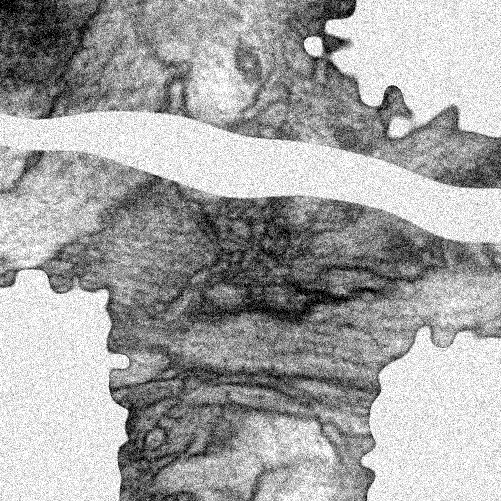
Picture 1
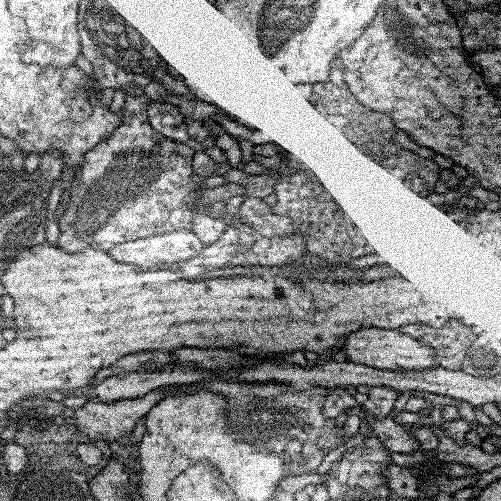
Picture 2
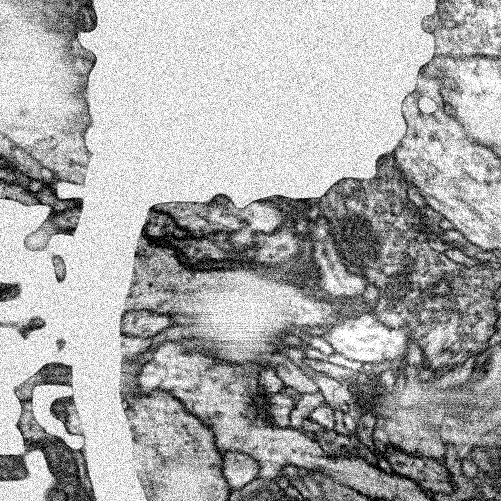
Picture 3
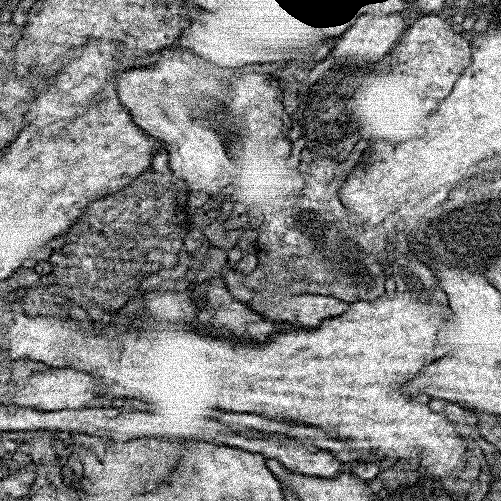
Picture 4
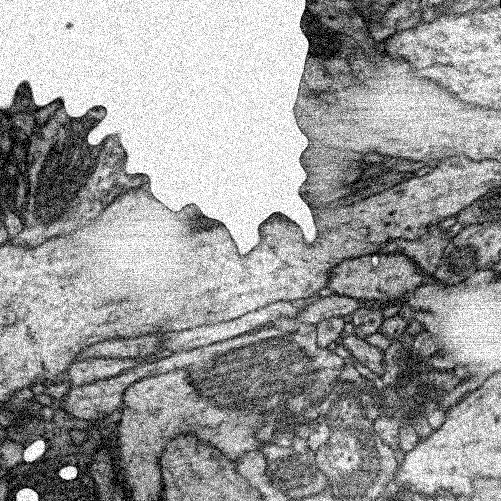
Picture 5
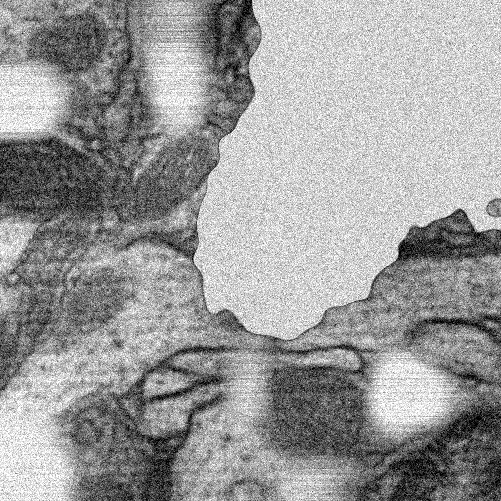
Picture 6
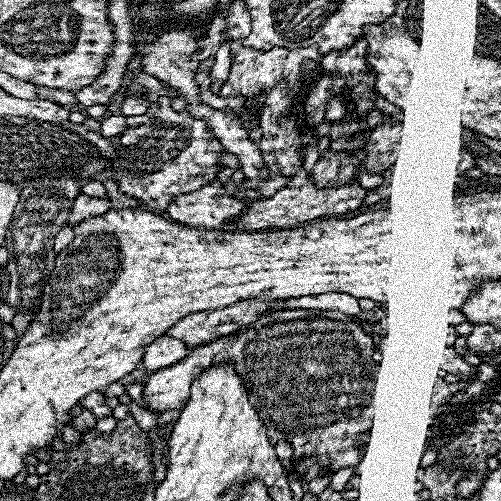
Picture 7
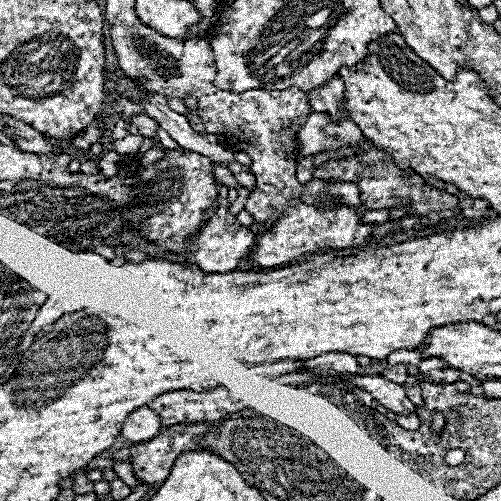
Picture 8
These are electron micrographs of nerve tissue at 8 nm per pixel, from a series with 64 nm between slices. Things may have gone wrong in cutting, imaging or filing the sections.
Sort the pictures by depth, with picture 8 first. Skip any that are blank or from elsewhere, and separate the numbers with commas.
8, 7, 6, 5, 2, 4, 1, 3

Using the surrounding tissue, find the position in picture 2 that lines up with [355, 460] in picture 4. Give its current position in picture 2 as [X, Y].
[83, 386]

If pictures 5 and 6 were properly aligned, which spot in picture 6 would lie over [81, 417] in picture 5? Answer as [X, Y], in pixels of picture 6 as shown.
[143, 436]

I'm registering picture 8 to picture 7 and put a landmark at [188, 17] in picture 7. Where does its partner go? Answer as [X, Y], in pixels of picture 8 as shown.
[152, 51]

